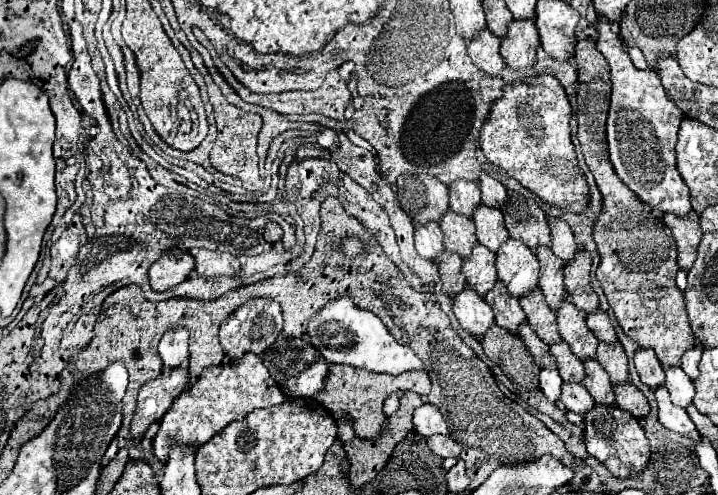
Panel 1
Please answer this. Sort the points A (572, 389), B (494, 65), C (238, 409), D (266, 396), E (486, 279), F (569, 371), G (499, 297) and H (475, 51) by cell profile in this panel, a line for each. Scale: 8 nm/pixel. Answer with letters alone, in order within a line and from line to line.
A
B H
C D
E
F
G

